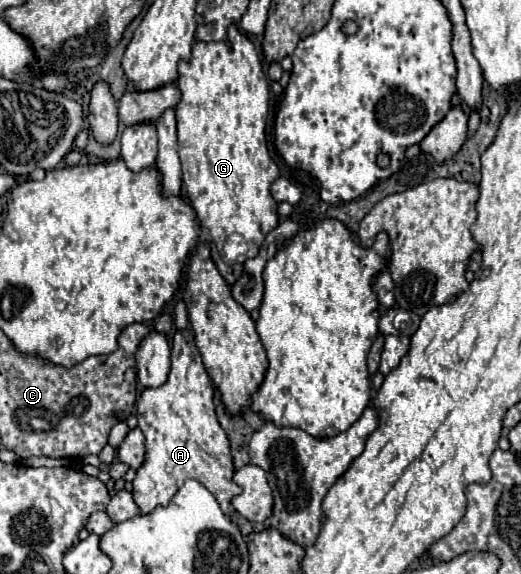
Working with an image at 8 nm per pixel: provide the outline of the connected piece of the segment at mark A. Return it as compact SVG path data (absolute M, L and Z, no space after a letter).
M175 330L167 382L157 388L145 388L137 400L139 428L147 438L145 460L133 480L133 498L141 514L151 512L155 506L169 504L177 492L177 480L185 482L189 478L203 482L217 498L221 510L231 514L231 498L239 494L241 488L233 482L235 468L229 438L217 422L213 394L215 388L195 346L193 330Z

